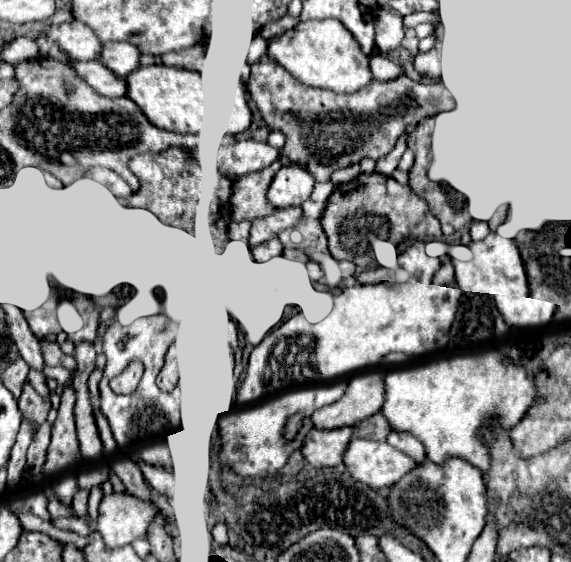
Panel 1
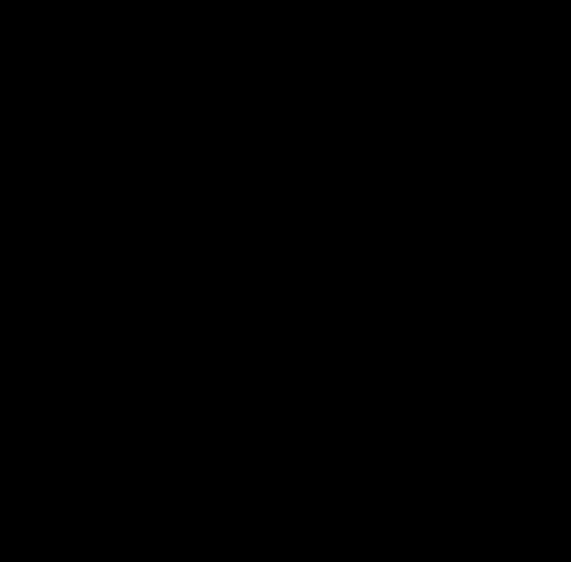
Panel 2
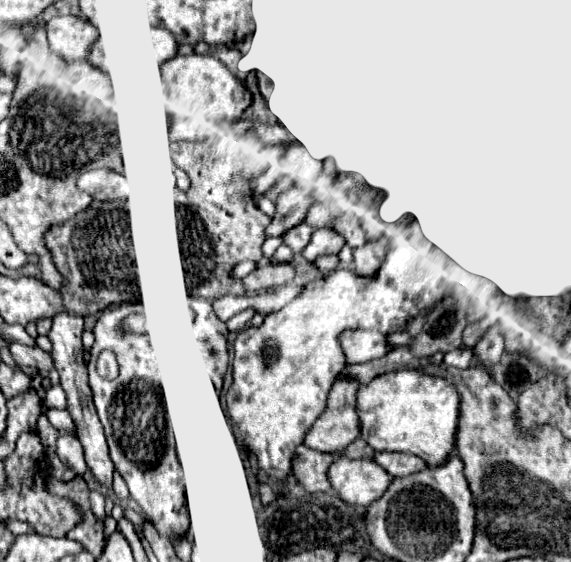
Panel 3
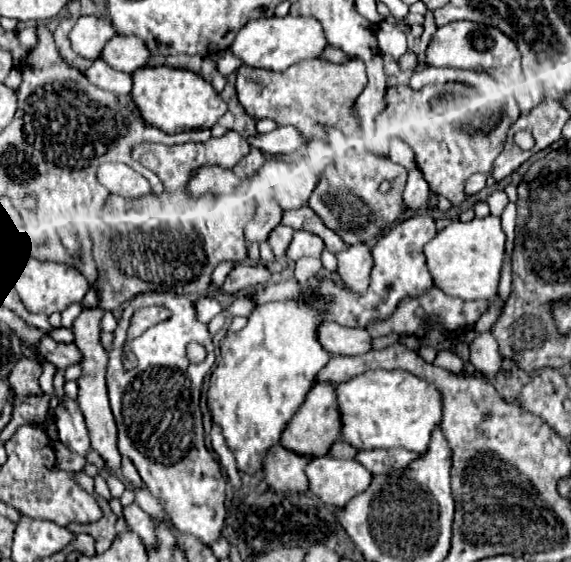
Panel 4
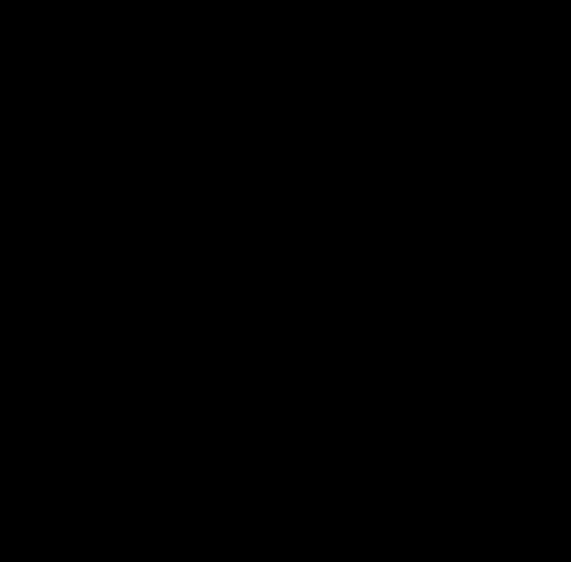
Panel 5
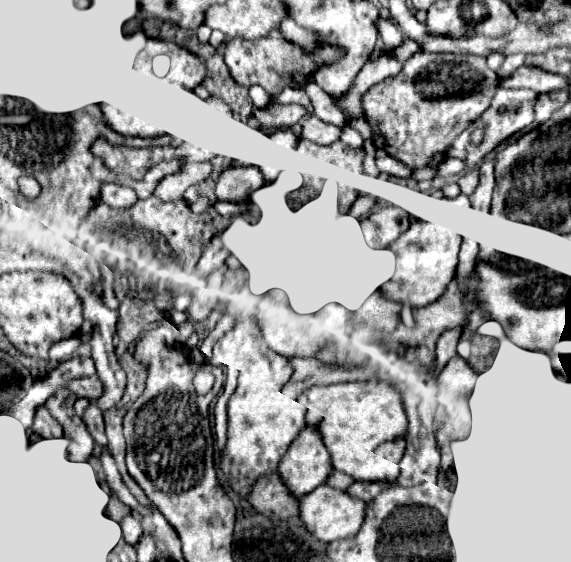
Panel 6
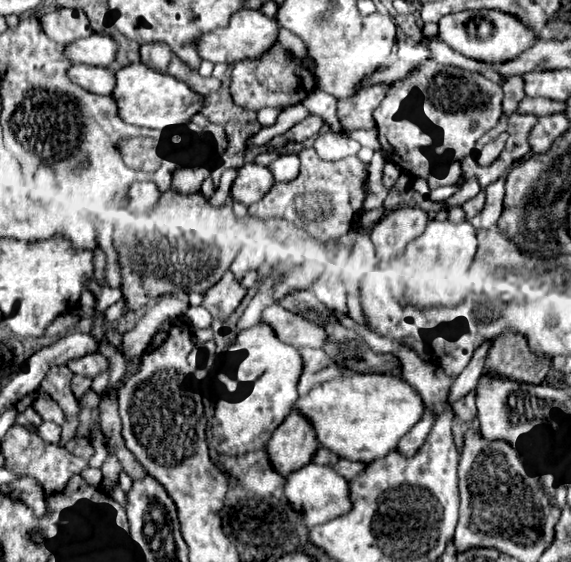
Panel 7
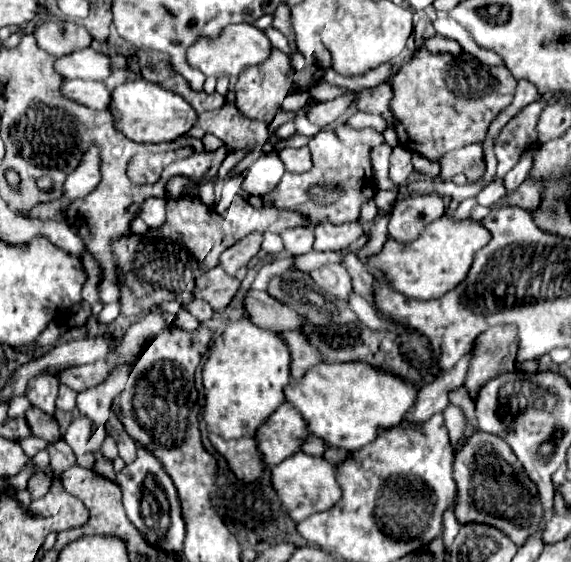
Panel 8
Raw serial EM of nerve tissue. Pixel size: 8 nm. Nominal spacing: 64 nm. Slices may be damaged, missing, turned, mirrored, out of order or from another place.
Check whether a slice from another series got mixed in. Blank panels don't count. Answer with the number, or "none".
none

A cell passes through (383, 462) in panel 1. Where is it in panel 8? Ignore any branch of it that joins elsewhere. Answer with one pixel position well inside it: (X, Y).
(308, 485)

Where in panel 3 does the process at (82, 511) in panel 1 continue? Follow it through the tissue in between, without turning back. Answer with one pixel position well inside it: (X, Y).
(97, 501)

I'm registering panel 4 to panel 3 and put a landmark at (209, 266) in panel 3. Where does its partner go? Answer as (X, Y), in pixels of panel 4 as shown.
(194, 264)

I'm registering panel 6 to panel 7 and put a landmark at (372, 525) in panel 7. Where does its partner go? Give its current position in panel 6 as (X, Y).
(378, 548)

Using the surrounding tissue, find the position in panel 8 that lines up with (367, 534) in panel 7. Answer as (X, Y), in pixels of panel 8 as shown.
(363, 519)

